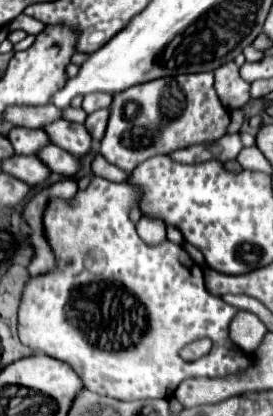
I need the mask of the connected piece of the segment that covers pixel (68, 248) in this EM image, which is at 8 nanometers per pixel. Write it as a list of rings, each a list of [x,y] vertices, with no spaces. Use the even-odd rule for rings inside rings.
[[[93,176],[85,190],[77,190],[71,204],[65,200],[51,200],[51,204],[47,204],[43,228],[47,244],[55,254],[55,270],[33,276],[27,280],[27,288],[23,288],[23,300],[17,312],[21,344],[67,362],[77,376],[81,376],[87,390],[115,400],[169,398],[185,378],[223,378],[245,370],[251,364],[251,356],[237,348],[227,336],[227,326],[239,310],[205,290],[201,268],[181,246],[169,240],[153,248],[147,246],[129,220],[131,204],[137,204],[133,186],[115,184],[97,176]],[[205,336],[213,340],[211,352],[195,362],[181,360],[179,350]]]

